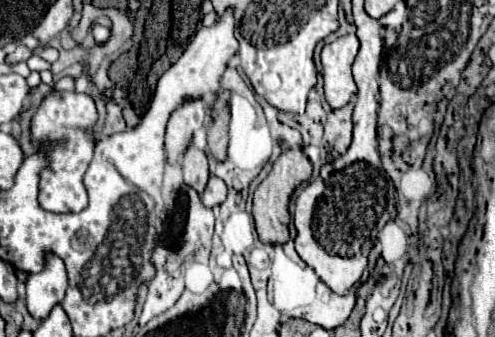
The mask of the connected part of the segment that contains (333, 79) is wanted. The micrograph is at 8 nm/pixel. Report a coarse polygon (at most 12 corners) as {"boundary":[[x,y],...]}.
{"boundary":[[355,33],[321,51],[325,99],[343,107],[357,91],[351,65]]}

